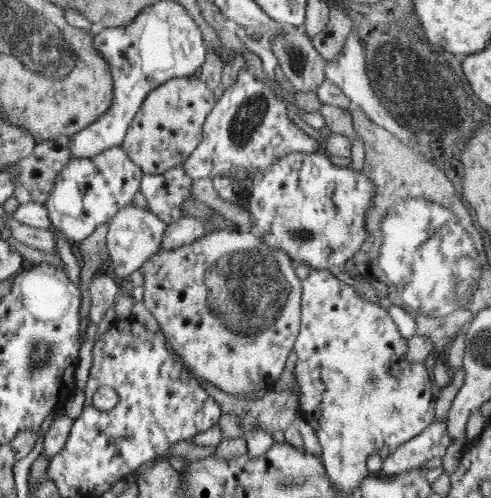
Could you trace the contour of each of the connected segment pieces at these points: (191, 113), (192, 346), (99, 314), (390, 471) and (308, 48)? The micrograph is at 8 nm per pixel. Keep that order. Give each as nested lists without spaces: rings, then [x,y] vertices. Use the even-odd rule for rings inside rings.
[[[199,78],[168,80],[144,99],[121,147],[144,172],[162,174],[180,167],[202,142],[203,126],[212,108],[215,108],[214,96]]]
[[[230,227],[214,231],[180,248],[159,250],[138,269],[144,275],[143,303],[158,321],[161,333],[168,337],[168,342],[181,356],[182,362],[206,382],[214,384],[218,390],[232,397],[242,398],[252,392],[270,390],[274,382],[280,380],[288,354],[292,352],[300,330],[302,281],[296,276],[292,256],[280,251],[280,270],[290,286],[282,316],[278,316],[272,328],[254,336],[242,336],[240,332],[222,326],[222,322],[212,316],[208,308],[208,288],[204,284],[204,272],[210,268],[212,262],[224,258],[226,252],[238,252],[234,240],[228,240],[228,232],[234,230],[237,229]]]
[[[106,275],[93,277],[87,289],[90,295],[88,319],[94,323],[100,322],[106,310],[114,304],[119,290],[120,286],[114,281],[114,278]]]
[[[434,420],[419,436],[400,445],[382,462],[381,477],[390,478],[406,471],[423,468],[424,463],[434,458],[443,459],[452,438],[447,432],[448,420]]]
[[[303,26],[284,27],[276,34],[270,37],[271,50],[280,64],[286,79],[292,84],[296,91],[313,92],[325,81],[326,61],[313,46],[313,40],[309,38]]]

